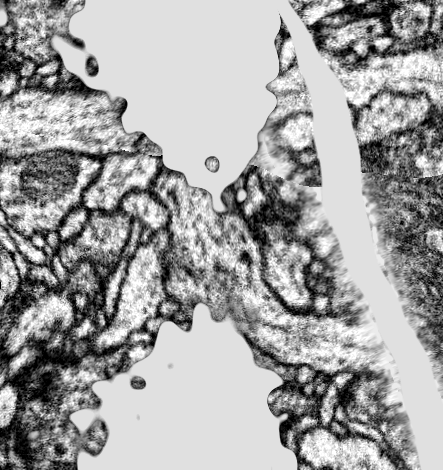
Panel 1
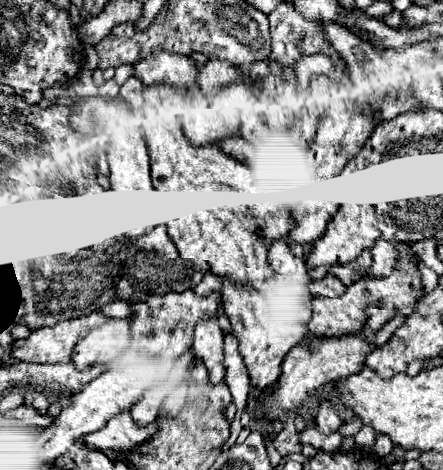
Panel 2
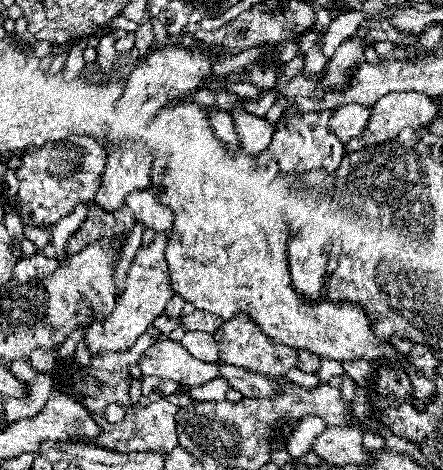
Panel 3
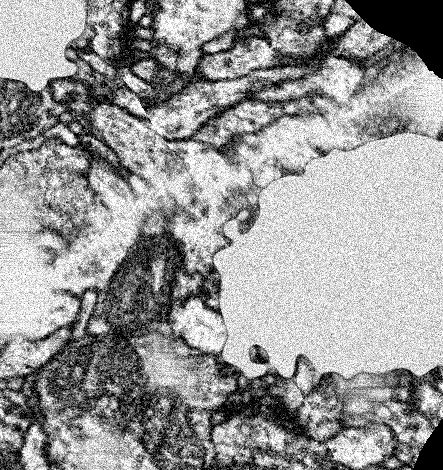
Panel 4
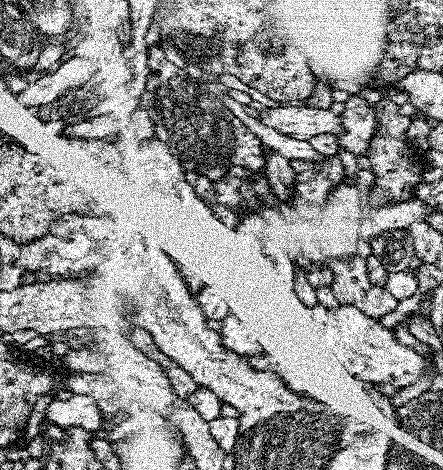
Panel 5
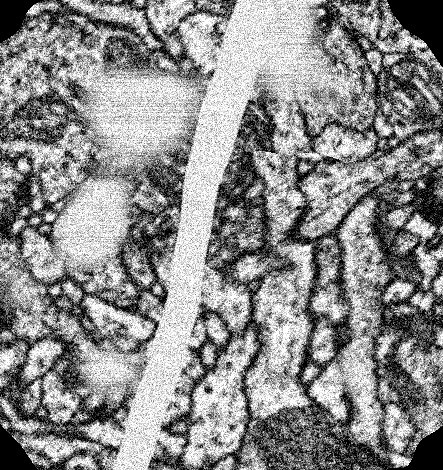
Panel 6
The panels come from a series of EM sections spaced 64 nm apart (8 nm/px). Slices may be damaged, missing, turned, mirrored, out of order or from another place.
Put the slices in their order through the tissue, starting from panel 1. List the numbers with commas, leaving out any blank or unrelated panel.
1, 3, 2, 4, 6, 5

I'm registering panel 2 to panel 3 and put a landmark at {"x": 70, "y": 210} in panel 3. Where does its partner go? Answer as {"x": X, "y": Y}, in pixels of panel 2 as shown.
{"x": 372, "y": 287}

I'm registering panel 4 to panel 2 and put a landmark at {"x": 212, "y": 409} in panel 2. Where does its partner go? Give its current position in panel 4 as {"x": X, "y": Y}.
{"x": 71, "y": 165}

